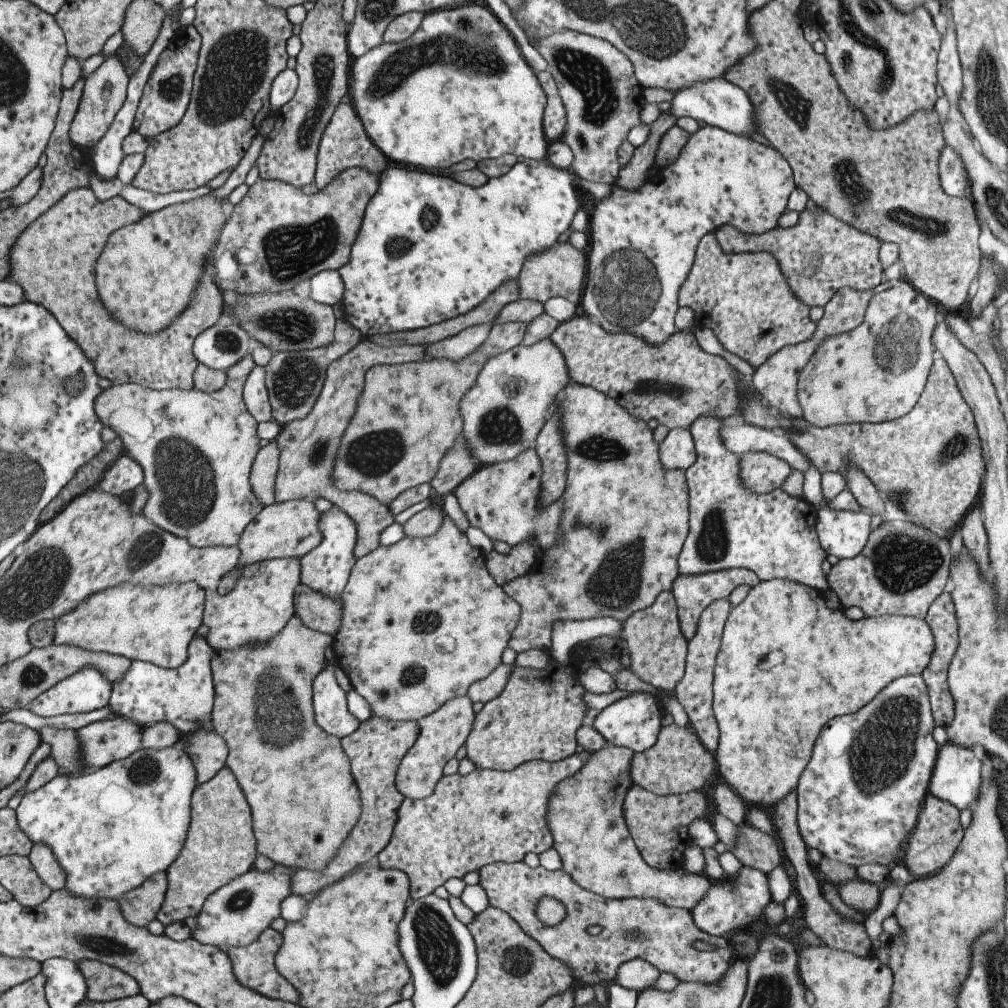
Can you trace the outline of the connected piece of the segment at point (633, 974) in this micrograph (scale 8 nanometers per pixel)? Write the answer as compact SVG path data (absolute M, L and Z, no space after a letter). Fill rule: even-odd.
M632 959L621 964L617 970L616 984L627 989L640 992L648 987L654 987L660 976L660 971L644 959Z

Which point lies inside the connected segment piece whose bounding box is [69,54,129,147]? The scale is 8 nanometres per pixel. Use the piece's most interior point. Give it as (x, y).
(105, 90)

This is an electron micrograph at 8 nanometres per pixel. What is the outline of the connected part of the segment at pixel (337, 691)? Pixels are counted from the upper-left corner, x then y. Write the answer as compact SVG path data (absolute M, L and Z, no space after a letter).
M328 660L313 680L313 713L316 724L322 730L343 739L352 734L361 721L348 710L347 692L338 685L335 665L334 660Z

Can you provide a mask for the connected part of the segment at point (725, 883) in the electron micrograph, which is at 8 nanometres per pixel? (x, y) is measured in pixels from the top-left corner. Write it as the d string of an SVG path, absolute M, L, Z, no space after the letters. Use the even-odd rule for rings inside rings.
M742 865L732 878L712 882L706 894L689 911L694 924L702 932L721 937L758 921L770 901L768 875L757 868Z

